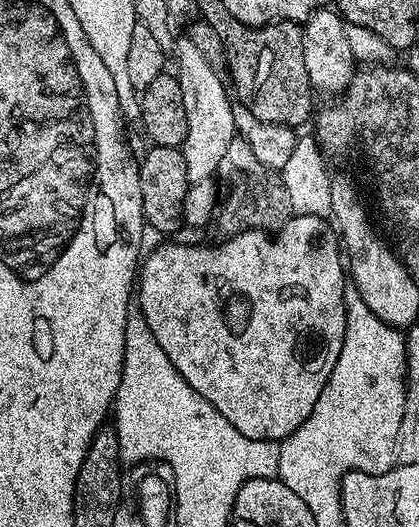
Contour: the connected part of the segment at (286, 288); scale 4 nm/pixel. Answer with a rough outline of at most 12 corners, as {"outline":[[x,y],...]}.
{"outline":[[328,219],[164,241],[138,309],[238,433],[310,417],[346,337]]}

